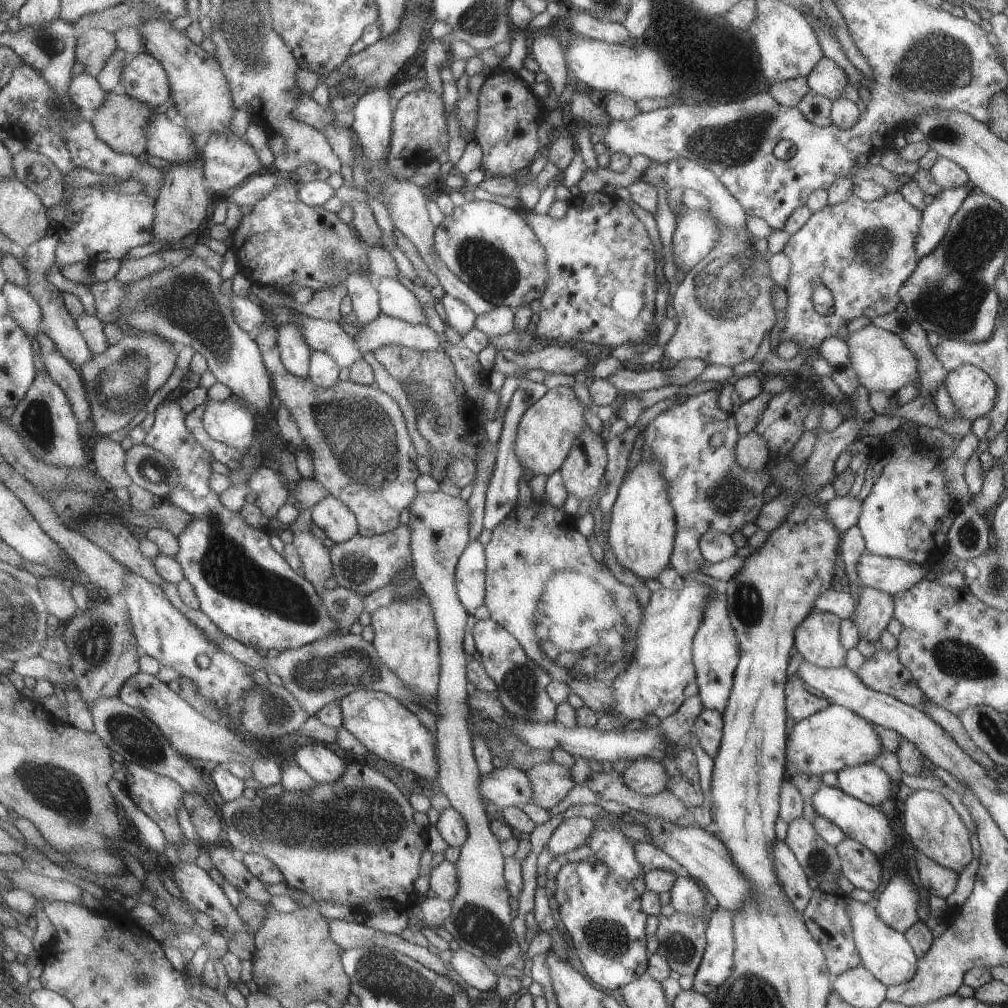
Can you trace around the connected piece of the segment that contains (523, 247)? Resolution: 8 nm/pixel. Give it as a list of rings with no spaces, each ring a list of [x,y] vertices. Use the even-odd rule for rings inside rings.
[[[474,199],[445,216],[436,228],[435,248],[445,262],[483,298],[495,306],[517,308],[539,300],[548,280],[544,248],[521,212],[495,202]]]

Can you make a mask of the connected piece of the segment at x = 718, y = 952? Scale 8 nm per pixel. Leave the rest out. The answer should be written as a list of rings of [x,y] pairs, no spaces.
[[[715,907],[706,920],[706,945],[697,972],[692,976],[691,989],[699,994],[709,994],[721,986],[733,970],[733,935],[731,932],[731,911]]]

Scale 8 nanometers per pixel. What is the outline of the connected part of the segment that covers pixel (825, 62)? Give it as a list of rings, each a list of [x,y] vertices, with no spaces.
[[[822,57],[813,66],[813,70],[807,74],[805,81],[811,91],[829,101],[841,98],[843,88],[845,88],[845,84],[848,84],[845,72],[828,57]]]

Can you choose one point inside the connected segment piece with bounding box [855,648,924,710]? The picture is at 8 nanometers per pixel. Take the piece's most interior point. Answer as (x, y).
(882, 672)

